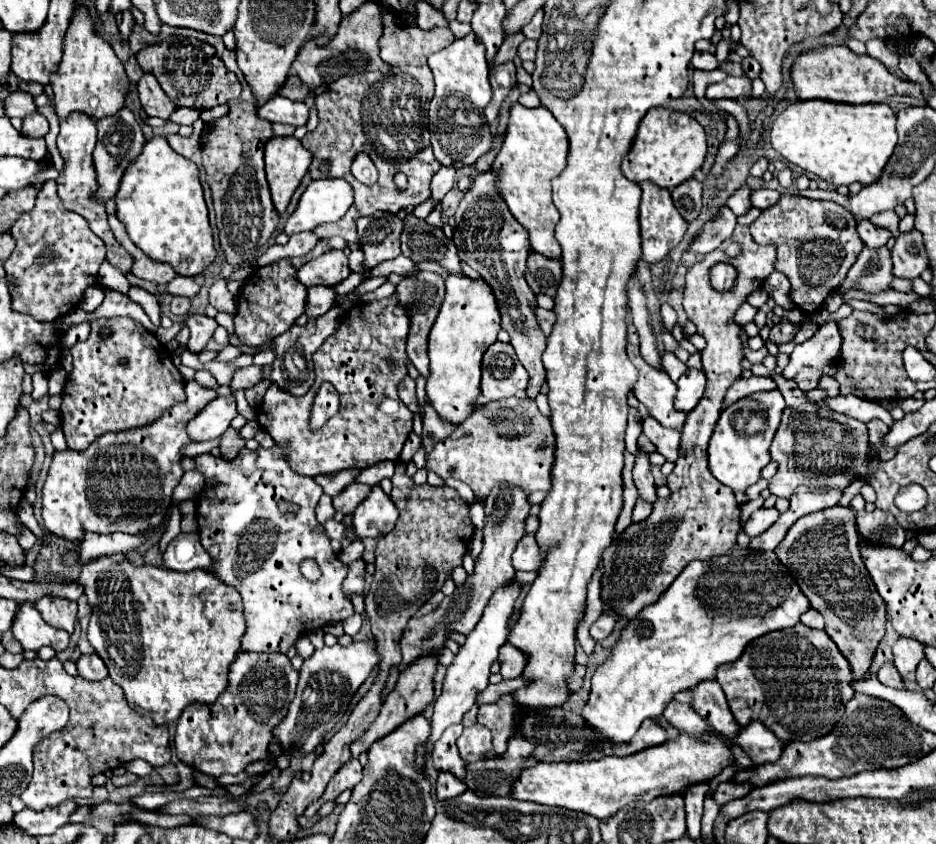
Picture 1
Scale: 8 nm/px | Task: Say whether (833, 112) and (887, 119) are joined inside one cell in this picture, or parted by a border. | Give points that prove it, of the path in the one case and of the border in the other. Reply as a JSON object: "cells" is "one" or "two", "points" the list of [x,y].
{"cells":"one","points":[[863,123]]}

